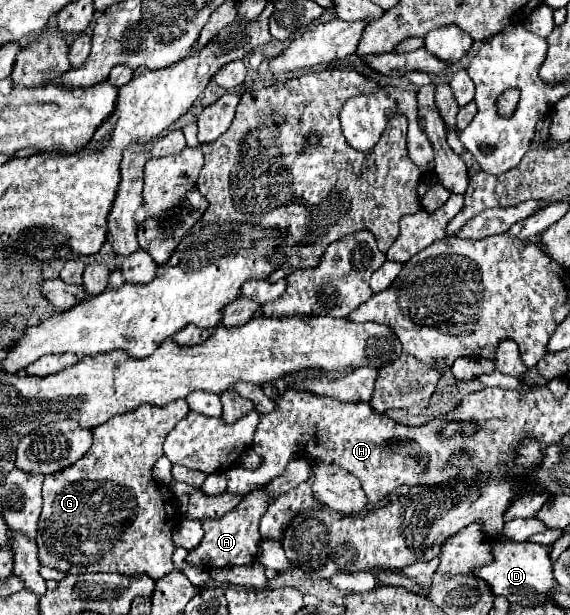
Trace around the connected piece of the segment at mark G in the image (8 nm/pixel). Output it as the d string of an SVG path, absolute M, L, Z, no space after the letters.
M179 399L179 401L173 401L165 407L155 407L155 405L141 405L137 407L135 411L131 413L123 413L123 415L117 415L113 419L109 419L105 425L99 425L93 429L93 445L91 449L87 451L87 455L81 457L81 461L73 463L73 467L67 467L65 471L57 471L57 473L49 473L45 475L45 483L43 483L43 511L41 511L41 519L39 519L39 531L37 531L37 547L39 547L39 561L41 565L47 565L47 567L53 567L57 571L63 571L63 573L97 573L97 571L103 571L103 573L121 573L121 575L149 575L153 577L155 581L165 577L169 571L175 569L173 561L171 561L171 555L175 551L175 545L173 545L173 529L177 527L177 523L181 521L181 513L179 513L179 505L177 505L177 499L175 495L169 491L169 487L157 483L153 479L153 465L159 457L163 457L163 443L165 443L165 437L169 435L169 431L175 427L177 421L181 421L185 415L187 415L189 407L187 407L187 401L185 399Z

